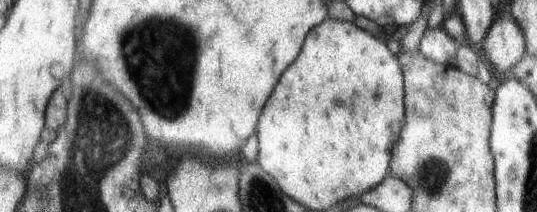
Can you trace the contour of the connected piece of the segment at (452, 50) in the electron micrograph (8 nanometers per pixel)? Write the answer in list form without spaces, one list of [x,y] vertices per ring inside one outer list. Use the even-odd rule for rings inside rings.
[[[443,26],[428,28],[420,42],[419,49],[423,52],[423,56],[427,56],[429,60],[447,66],[453,63],[457,57],[459,43],[447,34]]]

